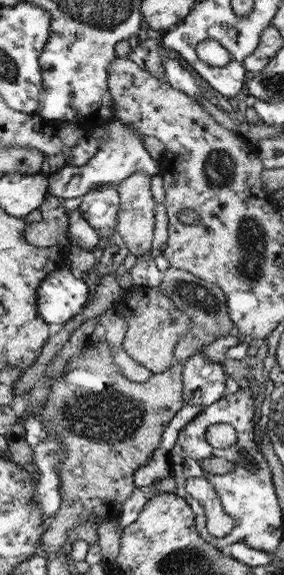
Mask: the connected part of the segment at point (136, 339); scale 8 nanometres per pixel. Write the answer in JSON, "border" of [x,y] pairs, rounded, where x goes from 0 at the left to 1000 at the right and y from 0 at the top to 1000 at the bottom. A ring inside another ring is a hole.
{"border":[[[518,501],[504,518],[451,515],[408,529],[405,541],[447,558],[447,574],[430,591],[430,607],[475,630],[514,637],[535,649],[581,647],[609,630],[613,605],[630,590],[683,565],[673,551],[641,541],[609,520],[560,501]]]}

